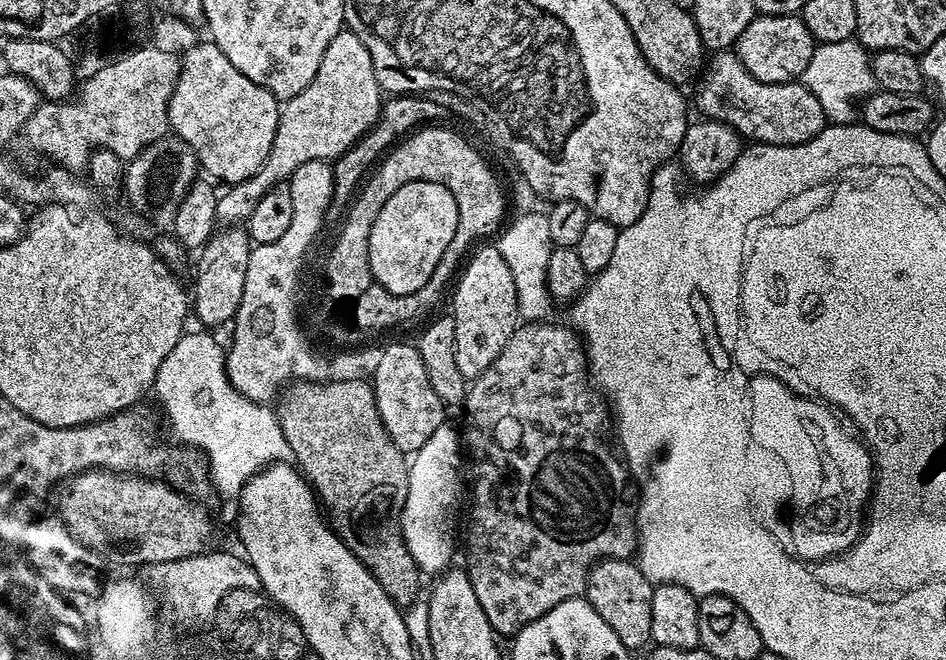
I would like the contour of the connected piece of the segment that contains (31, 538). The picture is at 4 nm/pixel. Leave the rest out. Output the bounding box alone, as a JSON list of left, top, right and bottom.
[24,518,102,596]

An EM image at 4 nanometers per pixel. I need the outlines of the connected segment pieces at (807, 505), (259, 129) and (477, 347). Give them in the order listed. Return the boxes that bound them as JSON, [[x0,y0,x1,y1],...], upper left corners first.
[[747,374,874,556],[168,42,281,186],[450,247,521,382]]

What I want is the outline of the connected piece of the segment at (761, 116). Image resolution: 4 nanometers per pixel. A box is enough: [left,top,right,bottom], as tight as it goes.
[692,49,827,145]

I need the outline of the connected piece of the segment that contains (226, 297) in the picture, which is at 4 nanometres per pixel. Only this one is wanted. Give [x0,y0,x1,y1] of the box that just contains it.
[190,226,253,330]

